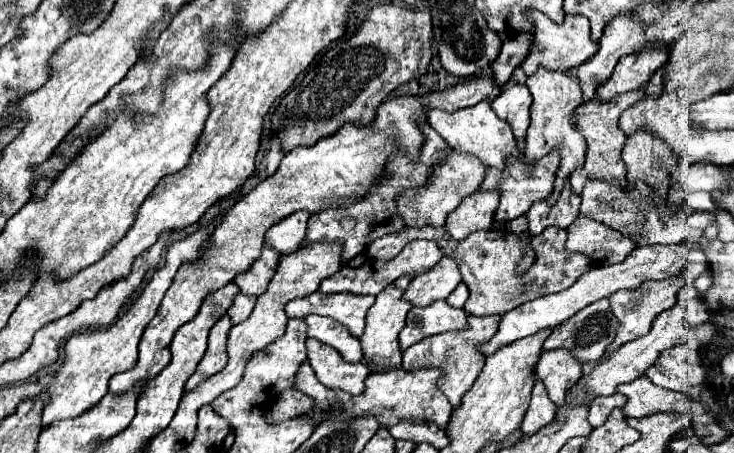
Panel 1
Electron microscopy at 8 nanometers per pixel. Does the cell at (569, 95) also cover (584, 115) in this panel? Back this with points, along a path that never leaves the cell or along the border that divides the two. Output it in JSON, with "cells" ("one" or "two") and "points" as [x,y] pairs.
{"cells":"two","points":[[568,181],[569,176],[577,168],[580,168],[581,164],[584,164],[585,161],[585,139],[575,128],[573,122],[574,111],[583,102]]}

